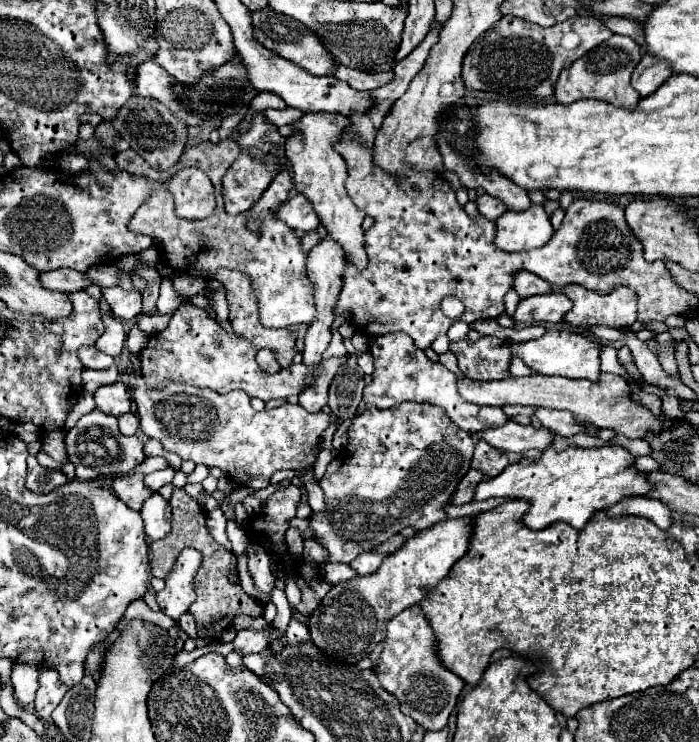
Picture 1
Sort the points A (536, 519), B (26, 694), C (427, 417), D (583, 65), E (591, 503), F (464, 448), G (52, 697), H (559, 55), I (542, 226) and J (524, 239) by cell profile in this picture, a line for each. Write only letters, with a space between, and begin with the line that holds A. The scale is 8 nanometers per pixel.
A E
B
C F
D
G
H
I J

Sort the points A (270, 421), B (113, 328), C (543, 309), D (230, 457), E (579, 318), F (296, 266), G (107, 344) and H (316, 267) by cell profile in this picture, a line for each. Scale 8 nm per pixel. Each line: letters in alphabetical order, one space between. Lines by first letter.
A D
B G
C
E
F
H

